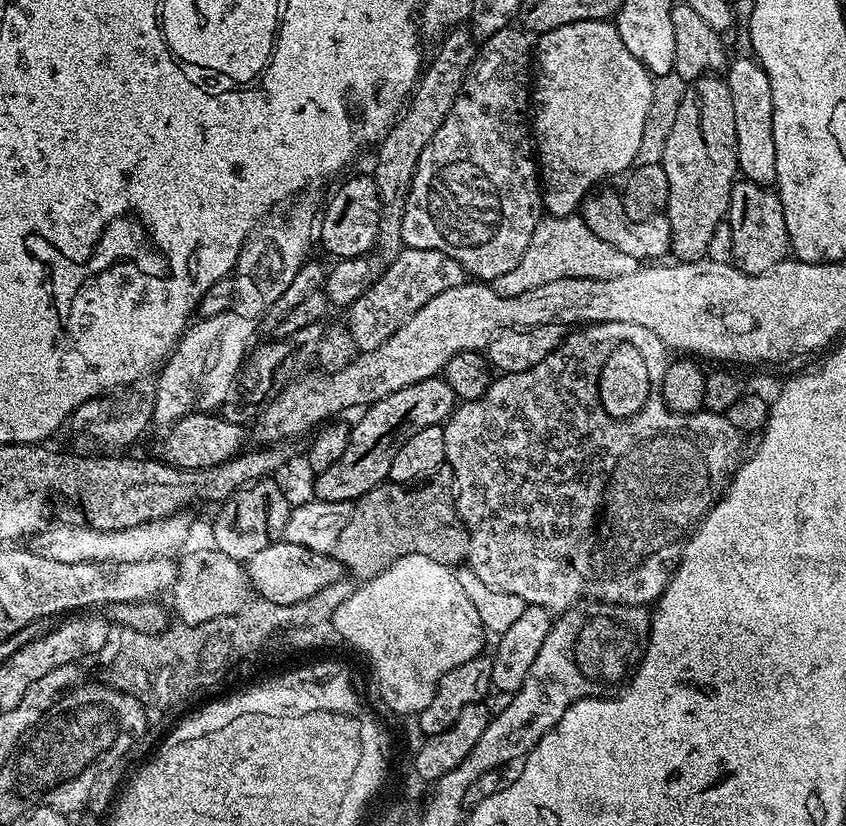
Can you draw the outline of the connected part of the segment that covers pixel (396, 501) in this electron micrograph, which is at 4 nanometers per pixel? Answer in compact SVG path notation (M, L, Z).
M447 466L441 468L431 478L411 486L391 482L379 484L377 488L370 490L352 504L352 513L334 549L336 560L350 576L352 574L360 582L376 577L381 570L388 568L406 554L425 554L426 558L451 568L459 565L467 557L469 534L461 523L459 514L456 513L453 488L452 469Z

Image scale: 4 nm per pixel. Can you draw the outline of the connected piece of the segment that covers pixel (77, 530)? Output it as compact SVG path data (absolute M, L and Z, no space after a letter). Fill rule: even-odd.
M173 514L160 520L146 521L145 524L129 528L115 528L105 531L89 528L83 523L56 524L31 537L31 551L39 556L54 558L54 562L90 562L91 560L118 560L132 562L159 556L172 556L175 548L183 549L188 540L188 524L180 514Z

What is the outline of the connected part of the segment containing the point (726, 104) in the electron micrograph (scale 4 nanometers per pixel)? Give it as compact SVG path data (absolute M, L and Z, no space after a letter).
M700 76L684 91L677 117L666 140L661 166L666 172L669 198L664 211L671 226L671 253L682 262L701 259L708 251L710 237L727 217L730 194L739 173L736 154L737 127L734 121L734 104L727 81L720 76Z

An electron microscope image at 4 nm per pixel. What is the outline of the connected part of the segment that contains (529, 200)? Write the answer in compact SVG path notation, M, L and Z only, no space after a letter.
M523 27L498 30L479 45L476 60L450 114L426 142L414 170L402 214L406 248L442 250L464 268L469 277L491 282L512 270L526 252L542 217L542 185L534 155L534 128L530 123L530 85L534 80L534 40Z

